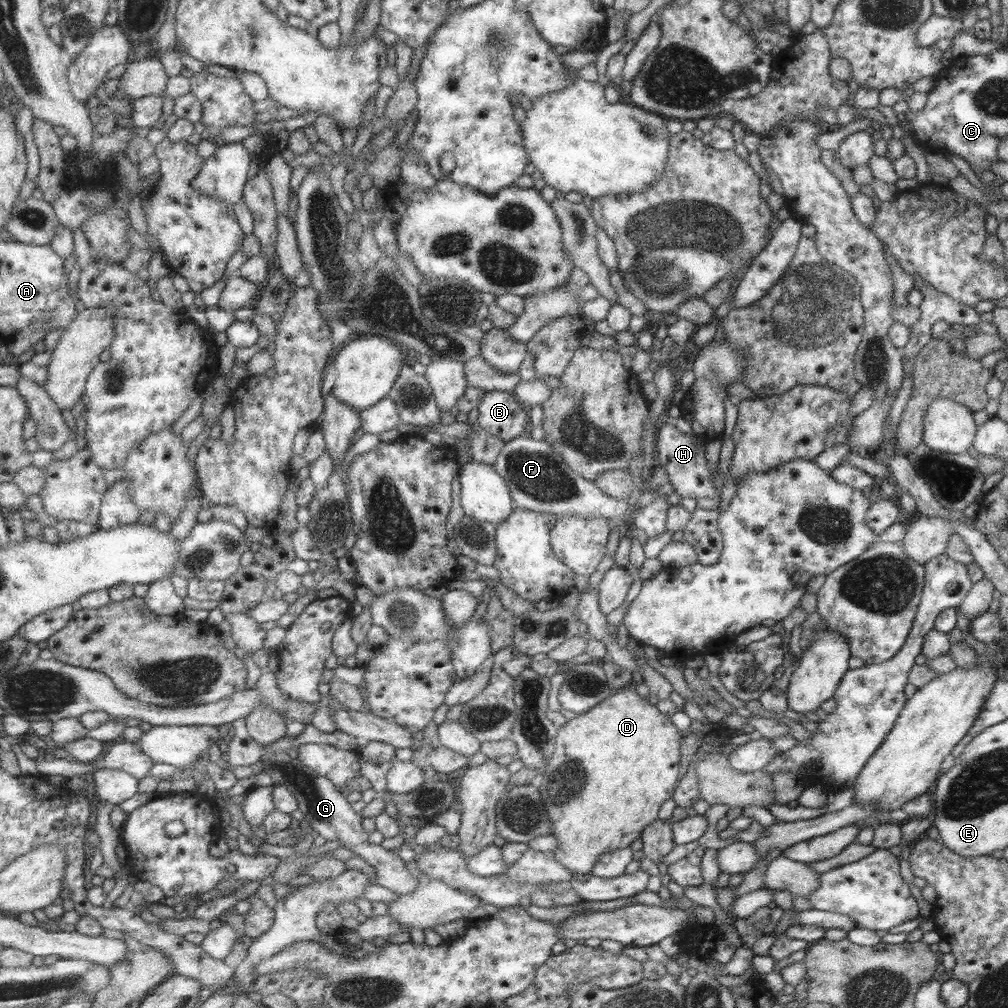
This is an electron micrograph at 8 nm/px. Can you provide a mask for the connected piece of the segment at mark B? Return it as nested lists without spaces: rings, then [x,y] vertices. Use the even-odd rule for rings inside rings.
[[[484,391],[482,399],[477,402],[477,412],[479,416],[475,426],[479,426],[483,431],[507,443],[522,435],[529,414],[527,408],[516,399],[511,391]]]

